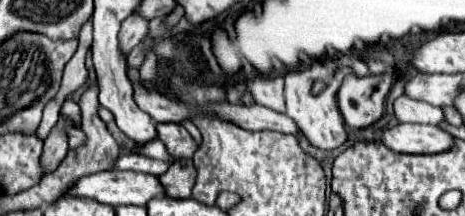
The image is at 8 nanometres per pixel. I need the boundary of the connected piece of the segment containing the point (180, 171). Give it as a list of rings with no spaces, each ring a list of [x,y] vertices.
[[[180,159],[180,161],[174,161],[170,165],[170,169],[164,175],[160,175],[158,179],[168,197],[186,199],[192,193],[194,177],[196,177],[196,169],[192,165],[192,159]]]

